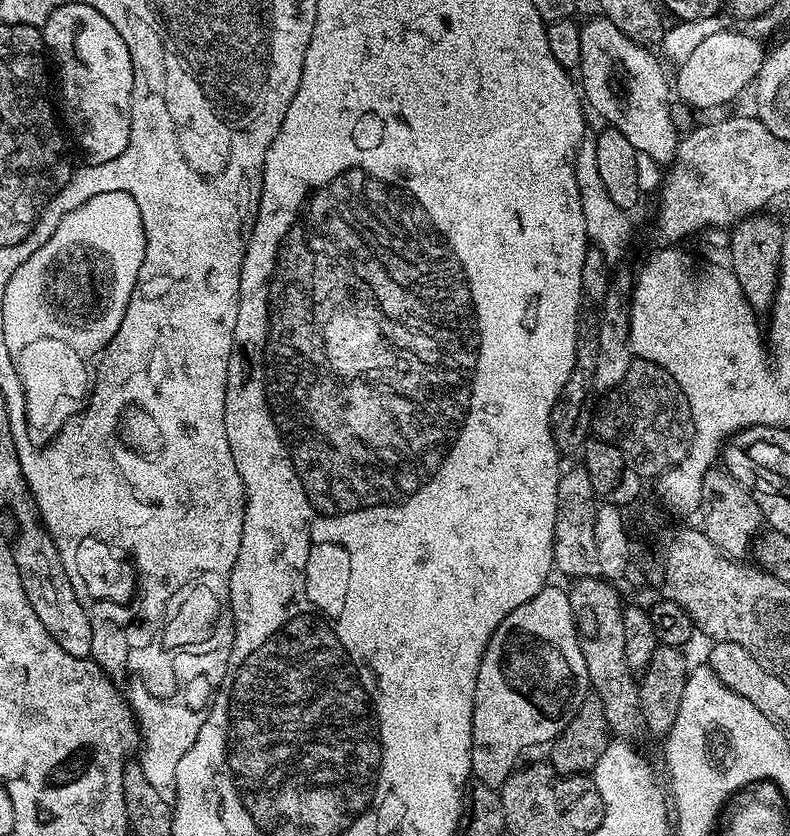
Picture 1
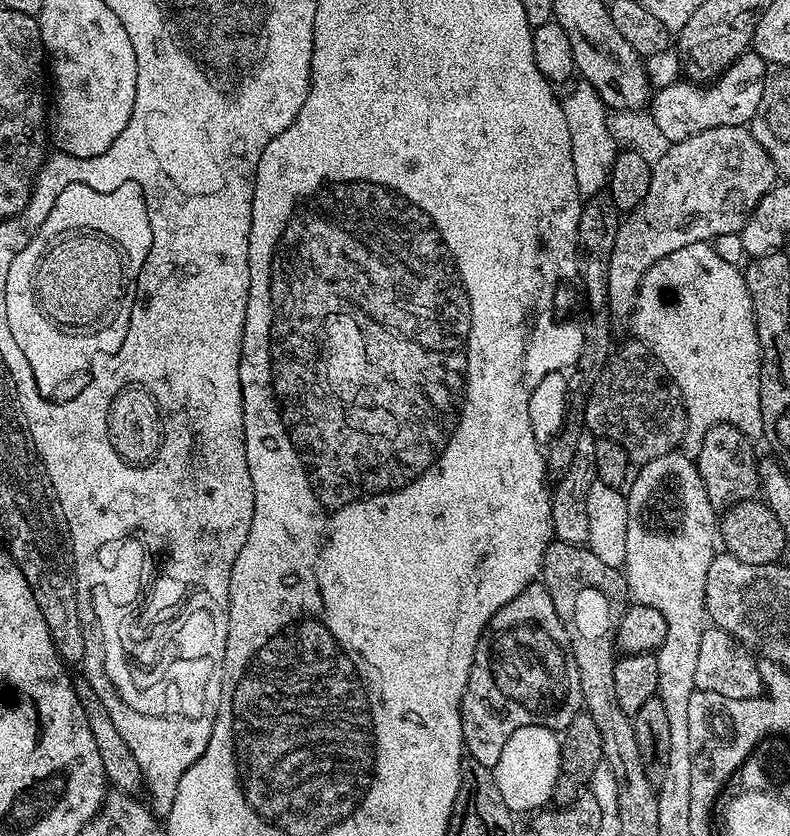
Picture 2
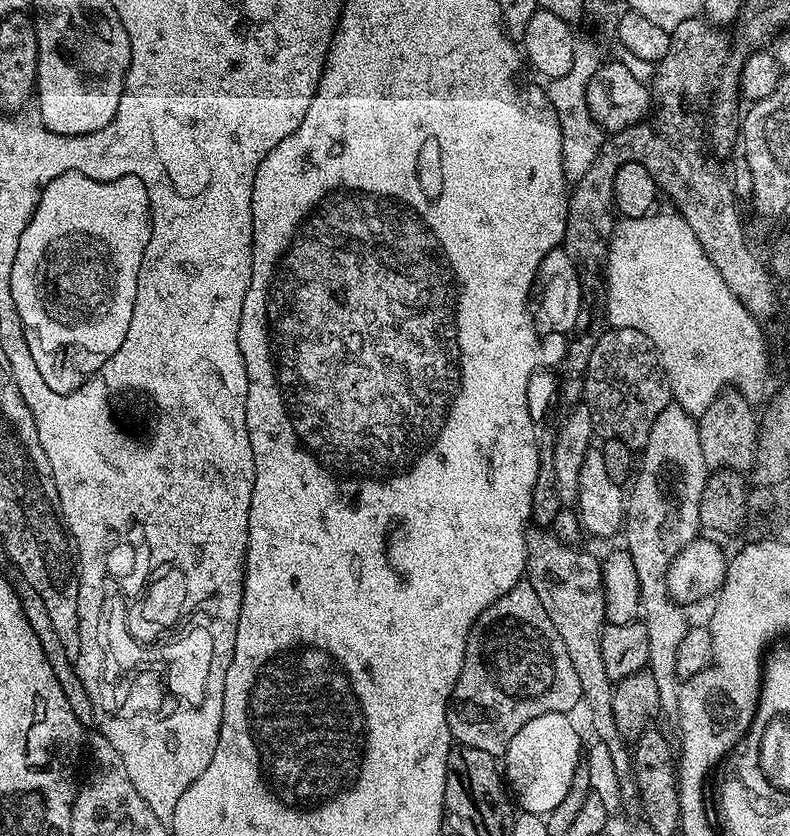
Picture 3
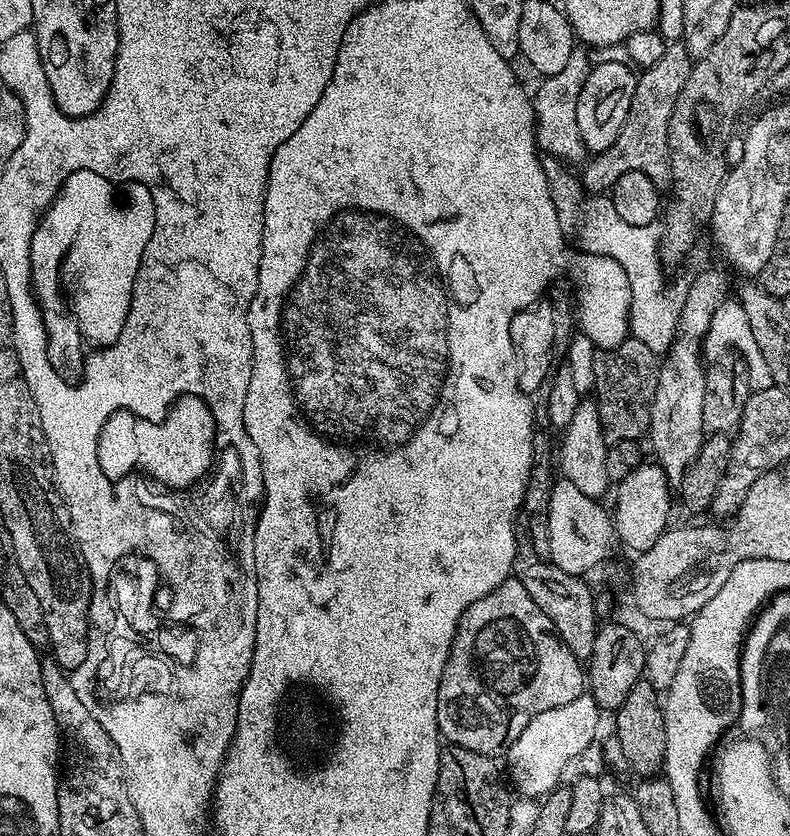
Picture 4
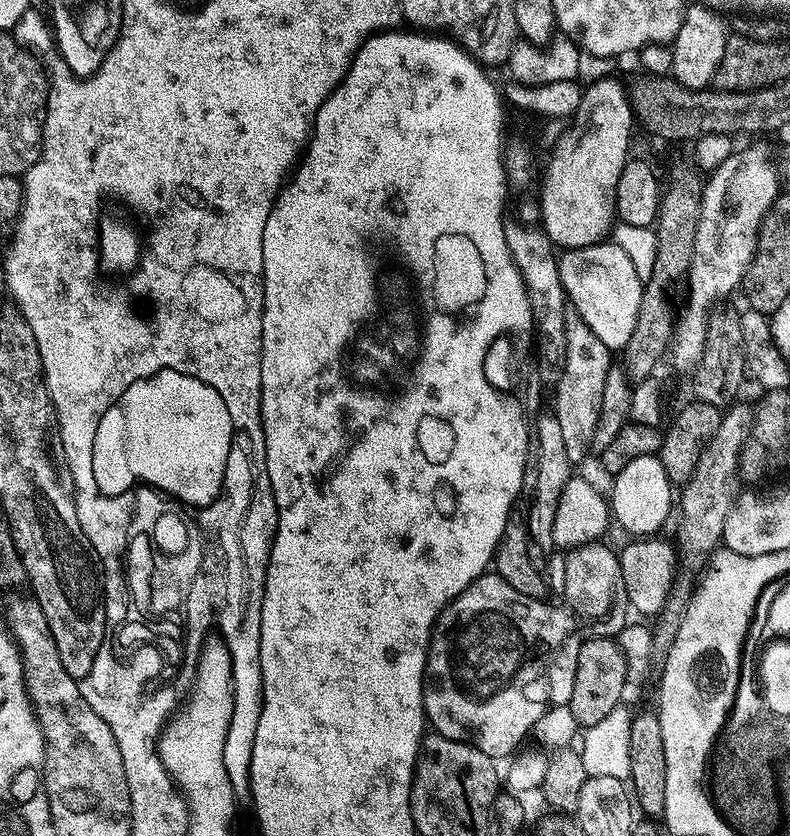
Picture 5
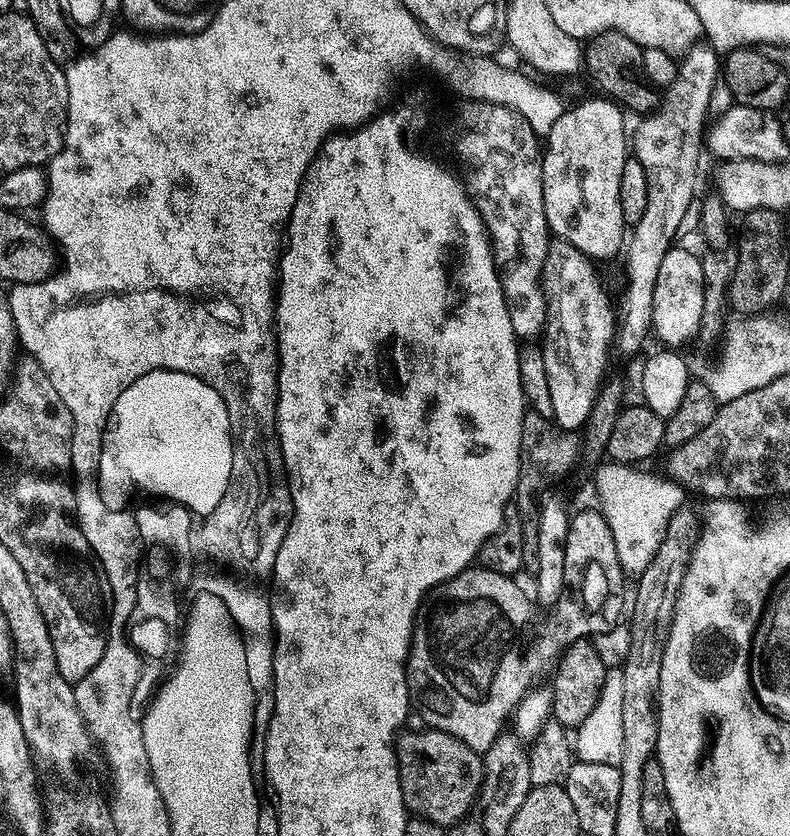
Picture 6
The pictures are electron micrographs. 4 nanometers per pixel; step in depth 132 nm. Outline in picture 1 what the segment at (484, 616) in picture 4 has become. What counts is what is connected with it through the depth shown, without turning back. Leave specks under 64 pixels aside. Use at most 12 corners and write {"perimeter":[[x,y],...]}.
{"perimeter":[[568,592],[482,654],[471,775],[498,790],[590,690]]}

